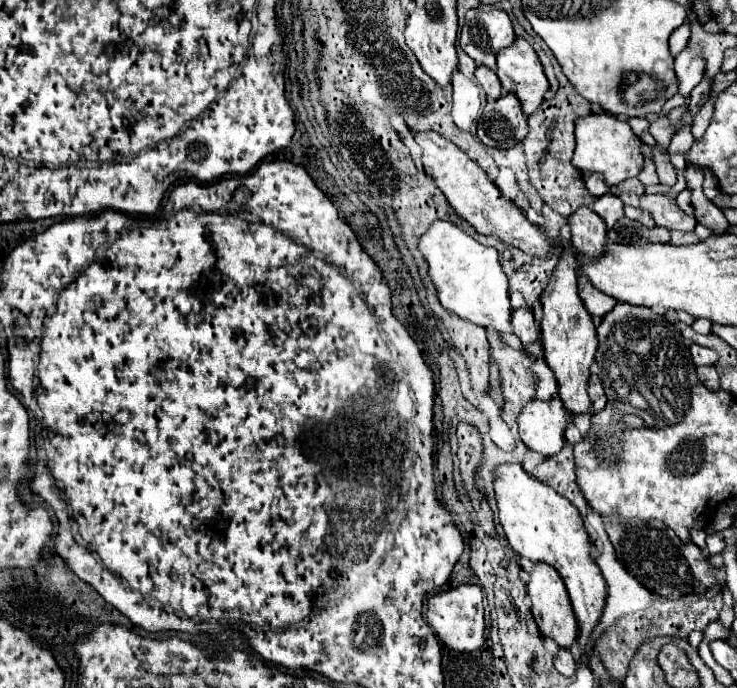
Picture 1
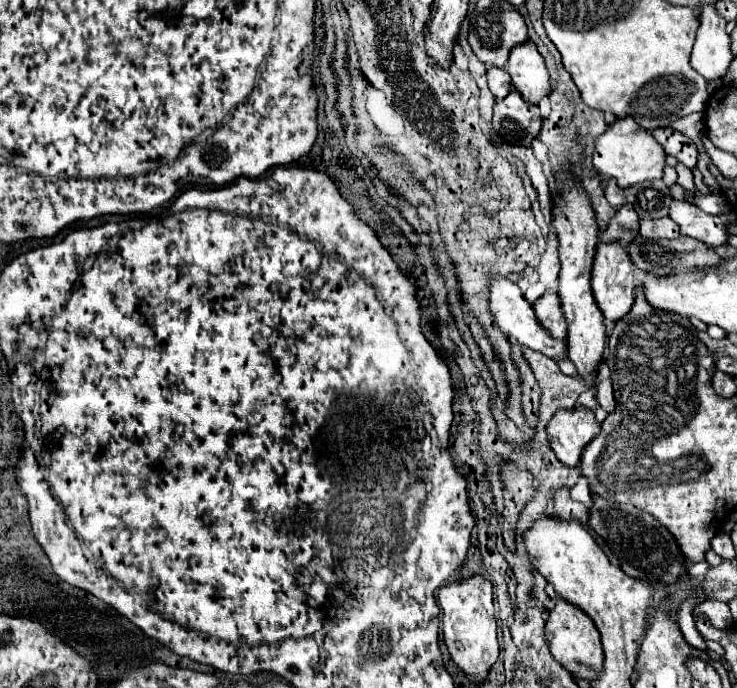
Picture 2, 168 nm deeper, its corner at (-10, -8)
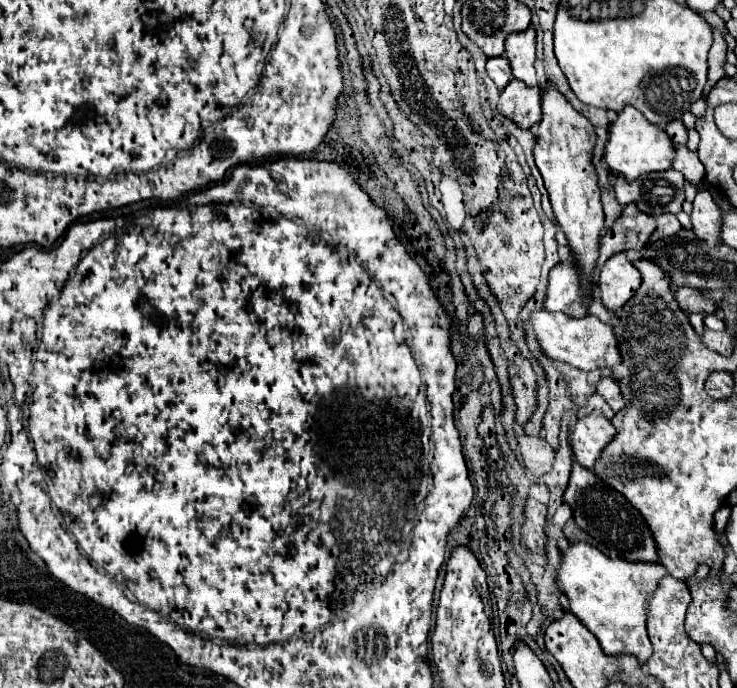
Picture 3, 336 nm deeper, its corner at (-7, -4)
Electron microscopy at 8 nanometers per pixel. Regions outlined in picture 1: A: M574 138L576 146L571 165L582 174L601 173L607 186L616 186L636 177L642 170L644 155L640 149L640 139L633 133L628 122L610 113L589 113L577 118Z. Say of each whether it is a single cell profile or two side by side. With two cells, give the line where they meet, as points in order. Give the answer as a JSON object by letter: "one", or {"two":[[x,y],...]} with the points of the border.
{"A":"one"}

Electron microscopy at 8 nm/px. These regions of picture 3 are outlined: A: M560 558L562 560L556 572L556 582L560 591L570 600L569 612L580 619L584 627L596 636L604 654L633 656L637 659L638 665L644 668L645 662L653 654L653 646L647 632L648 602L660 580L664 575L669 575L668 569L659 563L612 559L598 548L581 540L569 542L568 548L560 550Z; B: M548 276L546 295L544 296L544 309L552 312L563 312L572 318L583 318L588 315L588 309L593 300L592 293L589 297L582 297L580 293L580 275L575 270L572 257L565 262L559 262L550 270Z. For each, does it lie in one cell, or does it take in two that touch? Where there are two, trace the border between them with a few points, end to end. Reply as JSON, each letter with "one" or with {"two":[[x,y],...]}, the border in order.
{"A":"one","B":"one"}

